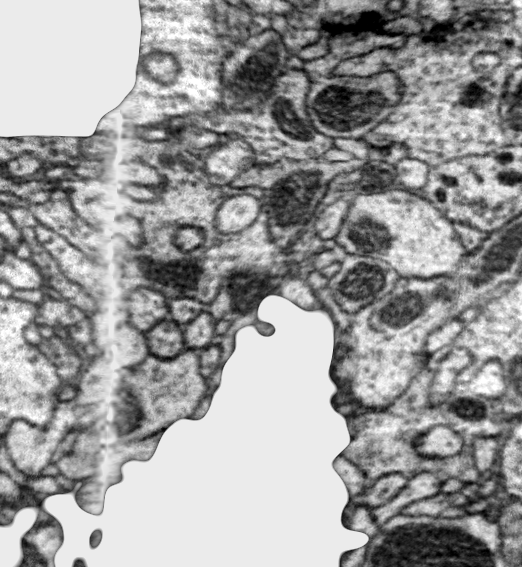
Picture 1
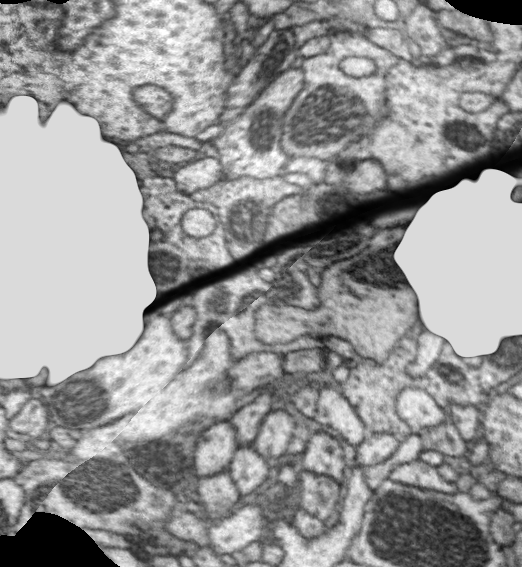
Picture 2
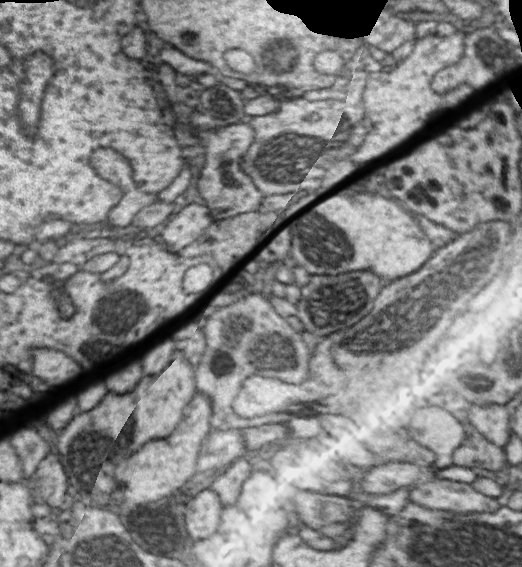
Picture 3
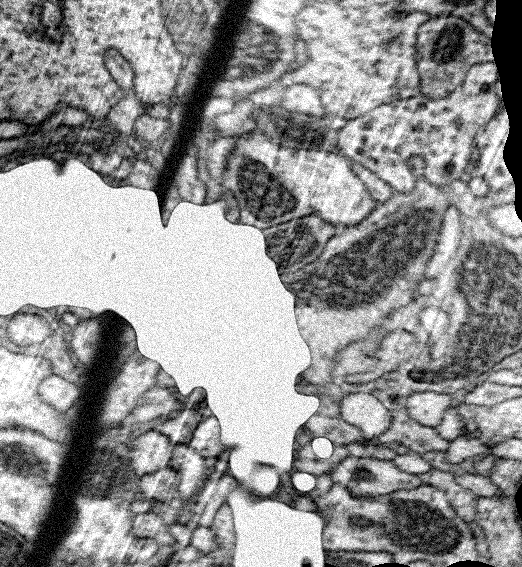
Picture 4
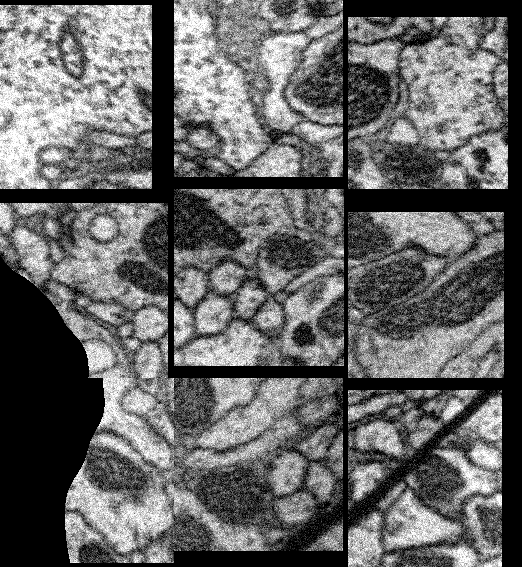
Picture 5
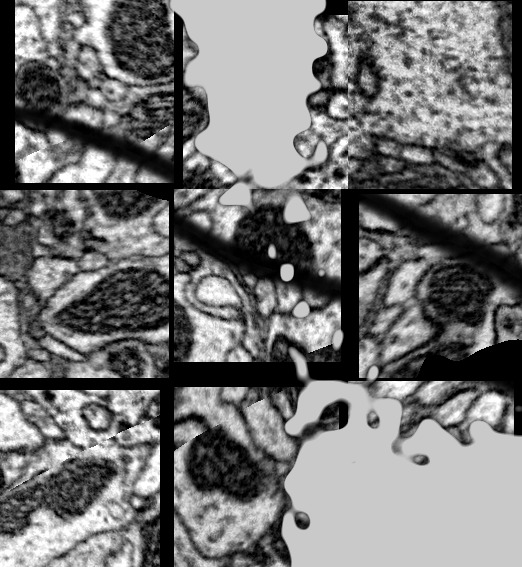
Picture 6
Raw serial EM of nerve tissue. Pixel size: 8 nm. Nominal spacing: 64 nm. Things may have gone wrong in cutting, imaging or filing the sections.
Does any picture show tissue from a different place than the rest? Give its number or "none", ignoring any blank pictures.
none

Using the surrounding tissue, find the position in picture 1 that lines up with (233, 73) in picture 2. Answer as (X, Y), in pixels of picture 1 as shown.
(231, 50)

